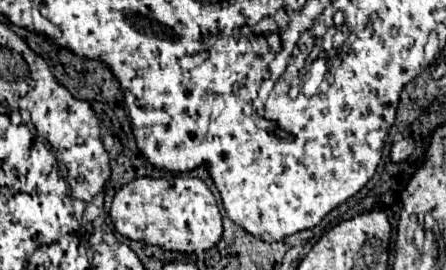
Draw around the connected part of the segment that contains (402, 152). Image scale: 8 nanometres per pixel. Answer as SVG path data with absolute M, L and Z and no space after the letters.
M403 138L399 142L393 142L393 146L389 150L389 158L391 158L391 162L399 164L399 162L409 160L413 150L415 150L415 140L413 138Z

